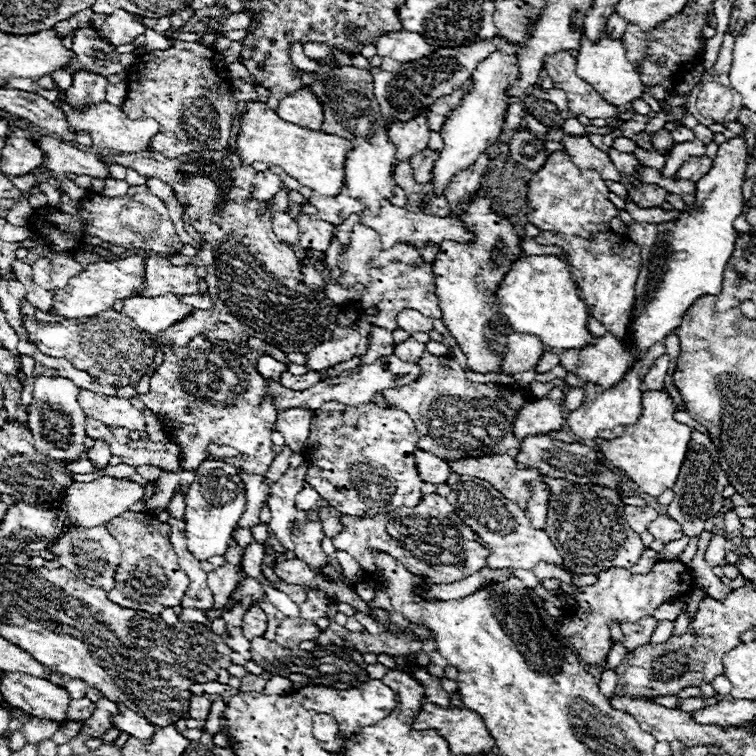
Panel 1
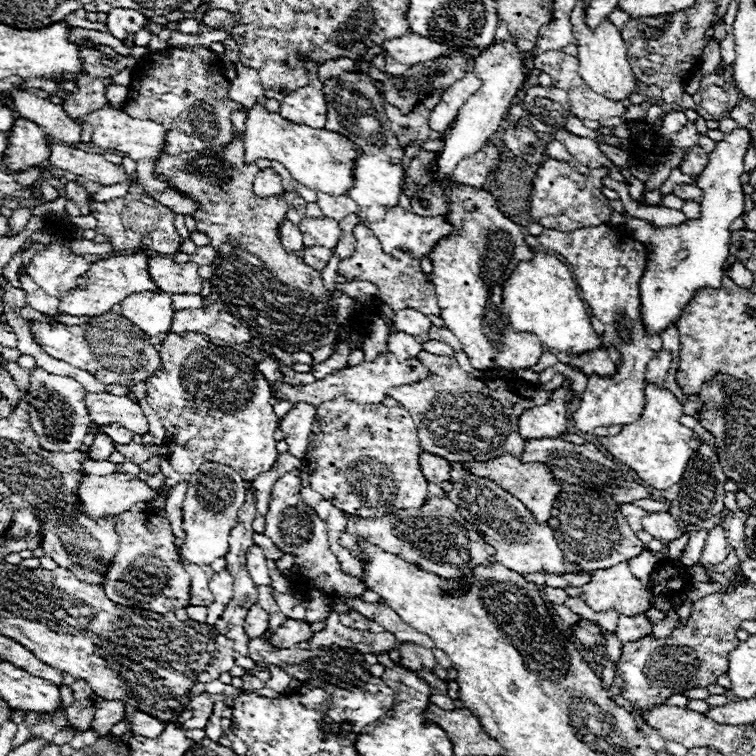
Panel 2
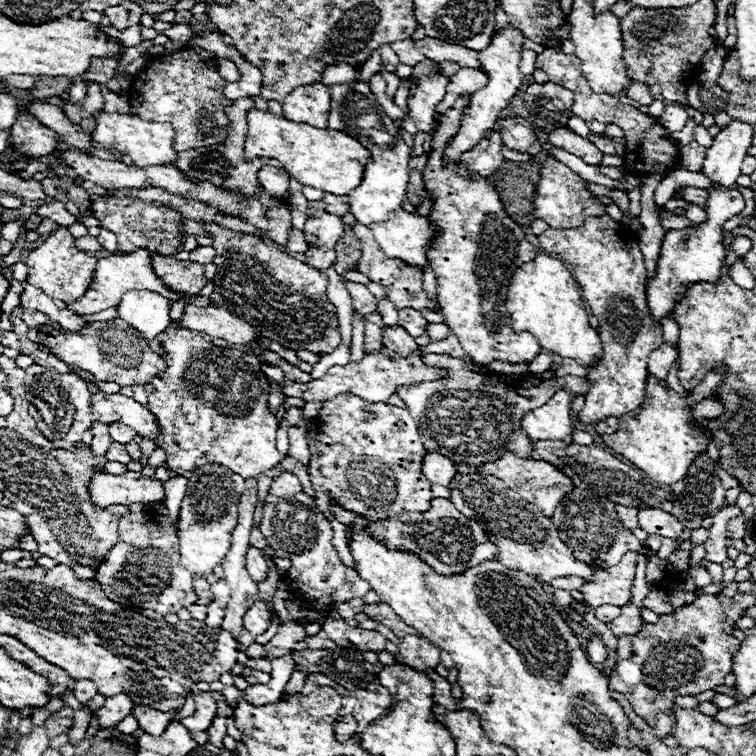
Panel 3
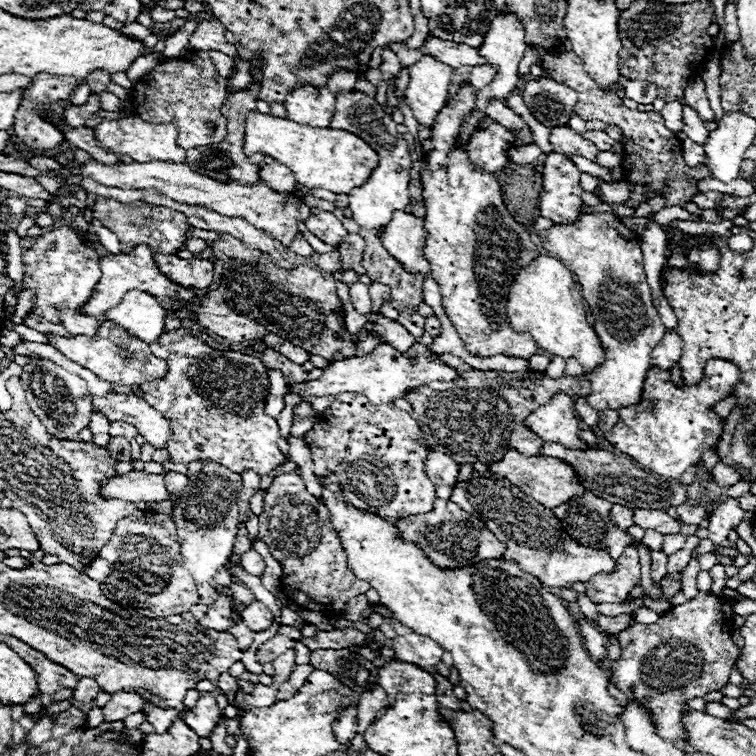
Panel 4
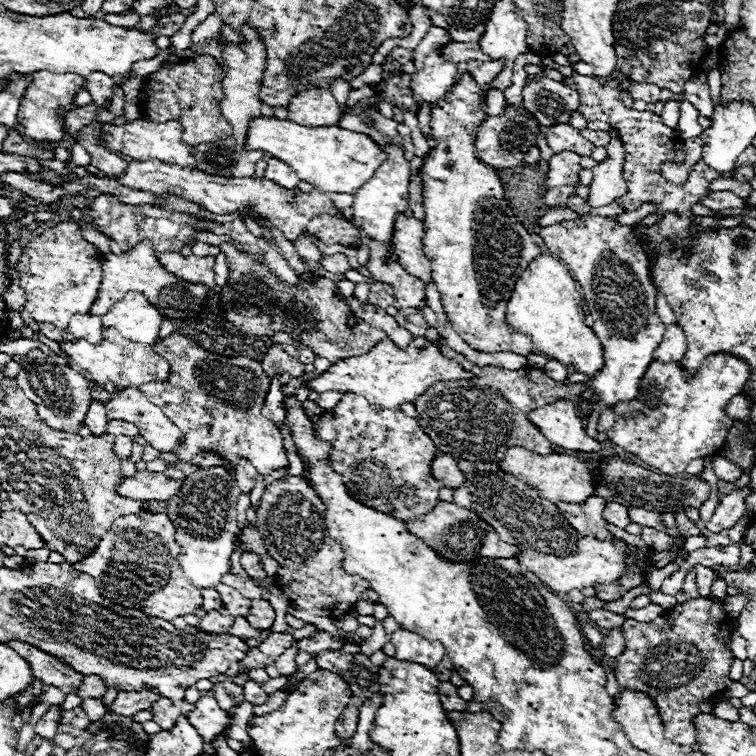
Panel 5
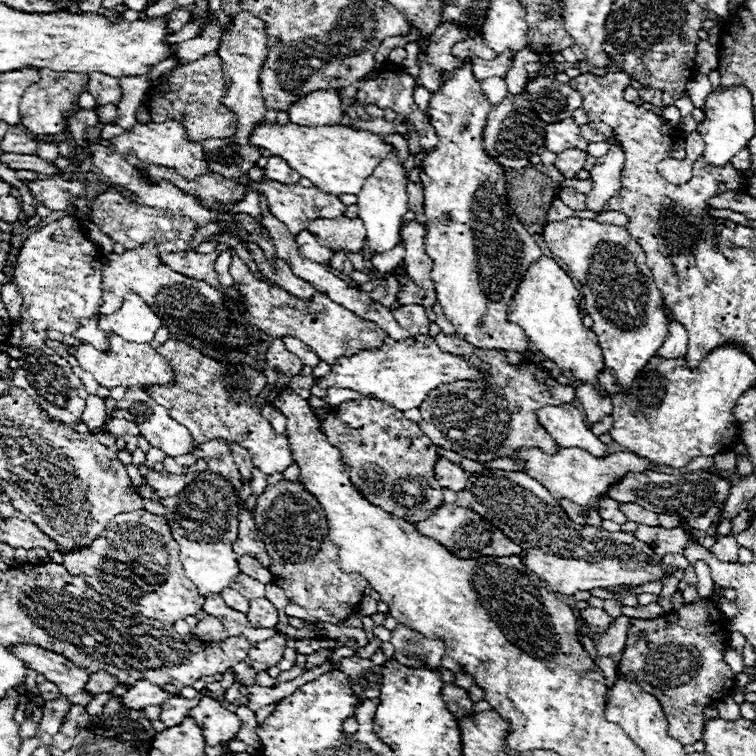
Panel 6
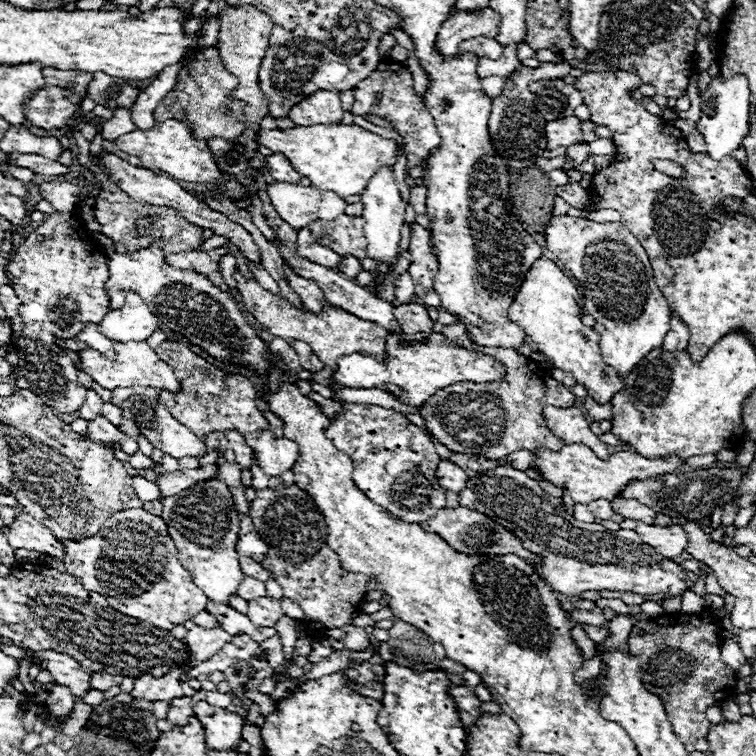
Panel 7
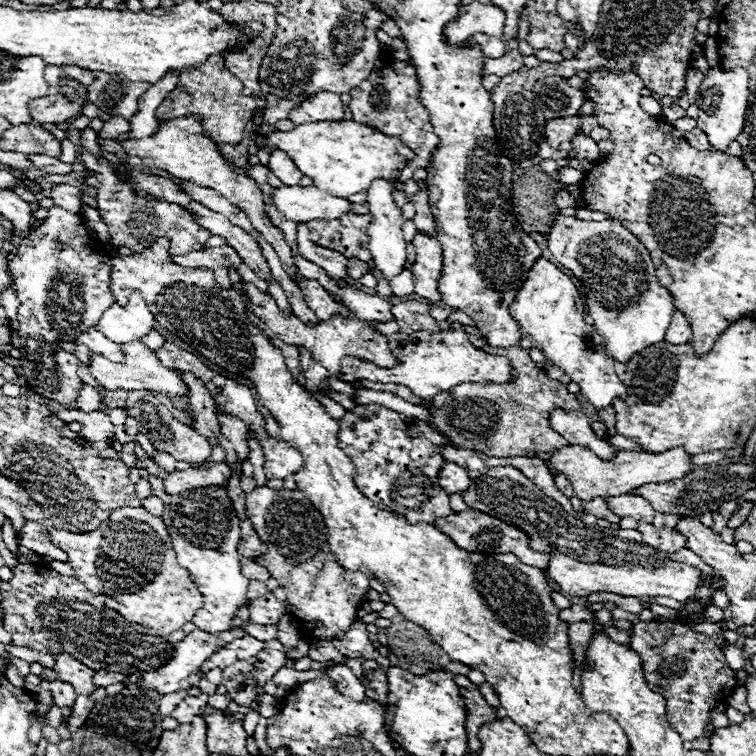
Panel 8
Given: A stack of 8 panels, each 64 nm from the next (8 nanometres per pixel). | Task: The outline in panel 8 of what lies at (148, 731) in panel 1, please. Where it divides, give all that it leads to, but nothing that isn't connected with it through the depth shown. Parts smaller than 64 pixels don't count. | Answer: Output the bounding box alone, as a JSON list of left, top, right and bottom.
[170,692,208,724]

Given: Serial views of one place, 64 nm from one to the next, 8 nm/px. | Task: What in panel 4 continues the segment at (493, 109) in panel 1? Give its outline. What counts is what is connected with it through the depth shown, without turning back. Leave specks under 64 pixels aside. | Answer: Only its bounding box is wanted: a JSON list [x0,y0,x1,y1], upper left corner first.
[458,12,528,146]

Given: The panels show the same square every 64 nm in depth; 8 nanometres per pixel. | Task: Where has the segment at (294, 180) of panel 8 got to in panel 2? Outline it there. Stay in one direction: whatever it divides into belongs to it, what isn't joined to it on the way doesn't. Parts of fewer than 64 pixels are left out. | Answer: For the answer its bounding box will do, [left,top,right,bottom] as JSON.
[254,168,284,198]

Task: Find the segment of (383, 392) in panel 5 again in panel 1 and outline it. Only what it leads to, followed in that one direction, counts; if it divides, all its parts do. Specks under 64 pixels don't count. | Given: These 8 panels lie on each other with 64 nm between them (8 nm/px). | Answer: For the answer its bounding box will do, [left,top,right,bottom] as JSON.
[266,354,420,410]

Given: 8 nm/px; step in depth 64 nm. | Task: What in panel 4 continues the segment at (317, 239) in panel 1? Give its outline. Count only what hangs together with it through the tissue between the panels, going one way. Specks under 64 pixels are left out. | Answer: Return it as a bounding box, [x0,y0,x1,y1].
[306,212,348,246]

